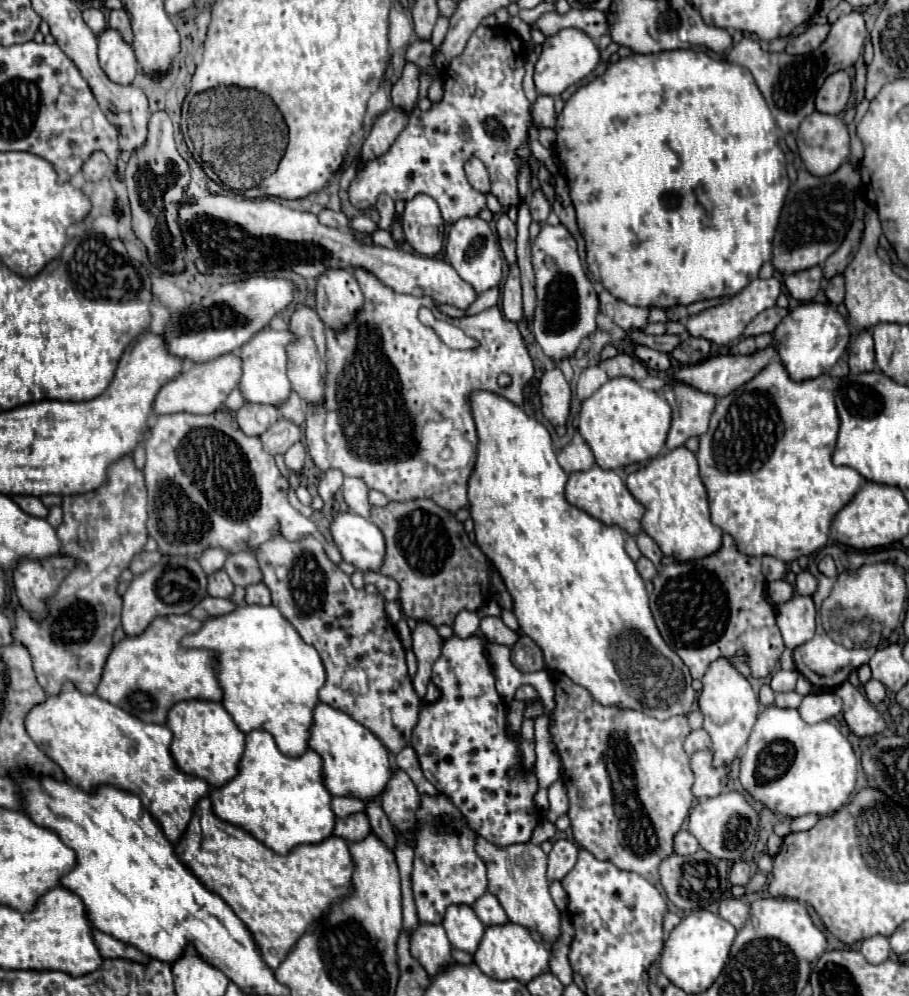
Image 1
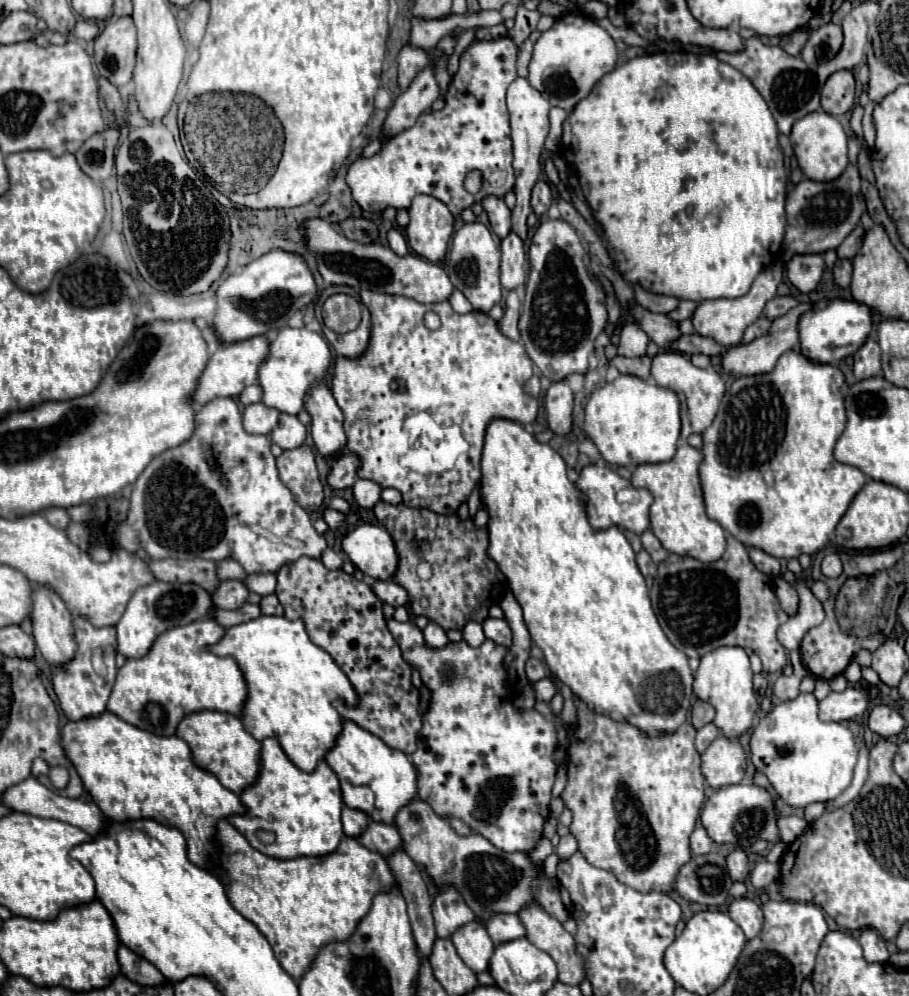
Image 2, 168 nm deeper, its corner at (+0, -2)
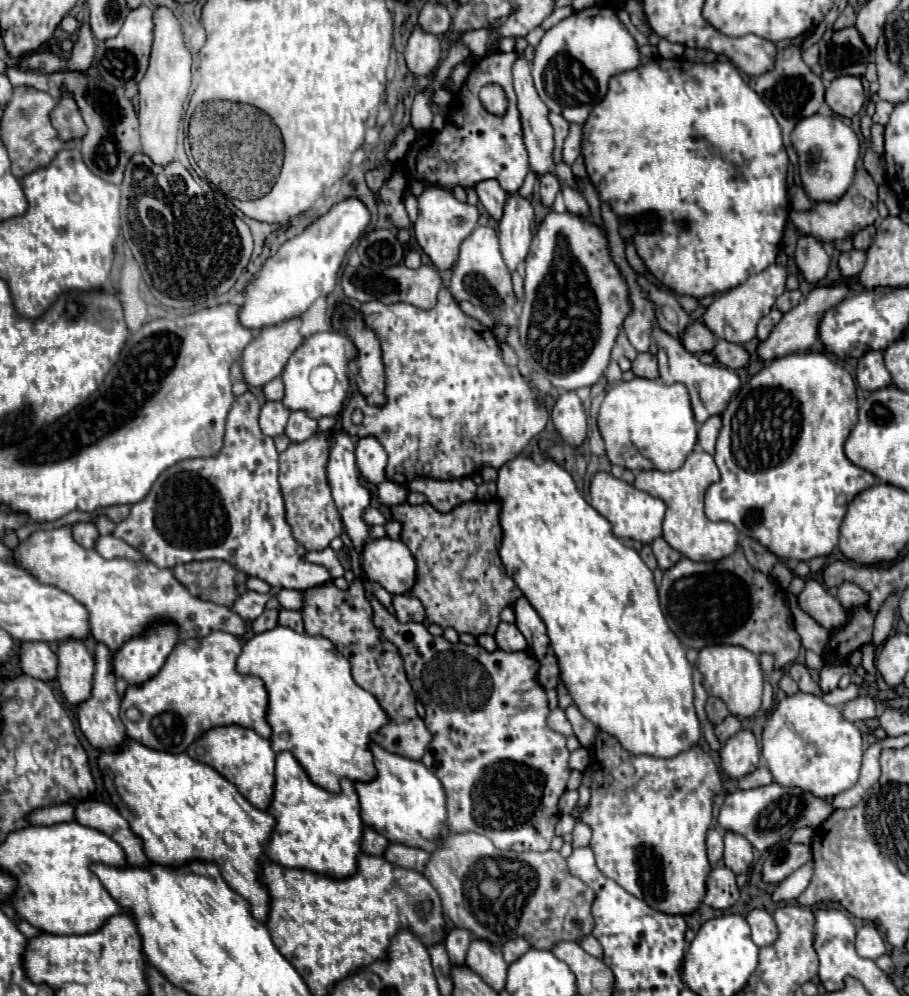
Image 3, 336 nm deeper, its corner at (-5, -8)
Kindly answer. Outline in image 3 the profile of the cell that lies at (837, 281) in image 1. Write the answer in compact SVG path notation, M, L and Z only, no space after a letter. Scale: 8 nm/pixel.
M850 250L850 252L840 254L840 260L838 260L840 274L842 274L844 278L854 278L854 276L858 276L860 270L864 268L864 260L866 260L866 254L860 252L860 250Z

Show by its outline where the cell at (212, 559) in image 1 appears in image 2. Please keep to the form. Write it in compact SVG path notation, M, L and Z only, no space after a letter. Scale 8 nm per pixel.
M231 558L219 562L217 574L219 574L221 580L243 580L243 578L247 578L247 574L245 574L245 570L239 566L239 562L235 562L235 560L231 560Z

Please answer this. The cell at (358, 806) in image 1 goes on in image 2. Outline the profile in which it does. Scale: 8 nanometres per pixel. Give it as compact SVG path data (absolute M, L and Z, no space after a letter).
M343 808L343 828L345 834L351 838L359 838L359 834L367 828L369 818L367 814L363 814L361 810L353 810L353 808Z

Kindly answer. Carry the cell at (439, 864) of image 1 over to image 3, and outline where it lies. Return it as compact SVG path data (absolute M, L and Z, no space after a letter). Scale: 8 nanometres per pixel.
M454 926L452 930L448 930L444 944L446 944L446 950L448 950L452 964L464 964L470 940L472 940L472 934L466 928Z

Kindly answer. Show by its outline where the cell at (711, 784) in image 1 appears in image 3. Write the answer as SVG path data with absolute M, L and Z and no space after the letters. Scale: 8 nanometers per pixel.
M738 732L720 750L720 768L728 778L744 778L758 766L760 750L752 732Z

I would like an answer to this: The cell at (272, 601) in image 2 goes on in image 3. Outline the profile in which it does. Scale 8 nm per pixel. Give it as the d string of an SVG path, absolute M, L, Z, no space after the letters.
M280 608L280 614L278 614L278 624L280 626L288 626L296 632L304 632L304 624L302 624L302 616L298 610L286 610L286 608Z

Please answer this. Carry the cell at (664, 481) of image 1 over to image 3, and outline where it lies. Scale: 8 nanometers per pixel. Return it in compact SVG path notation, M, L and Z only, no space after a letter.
M694 450L682 468L674 472L648 470L636 476L634 486L654 498L660 498L666 504L666 518L662 526L662 538L678 550L684 558L692 562L716 562L730 556L736 550L738 534L736 528L728 522L710 522L704 514L704 492L706 488L720 478L716 462L710 454Z

